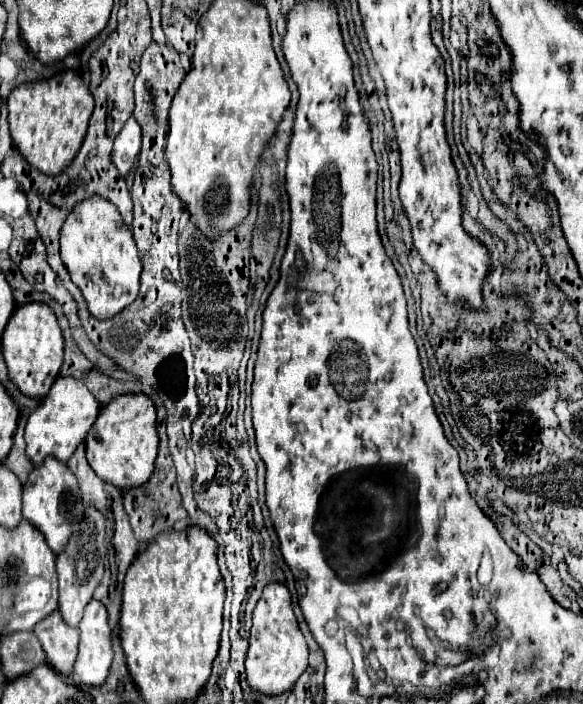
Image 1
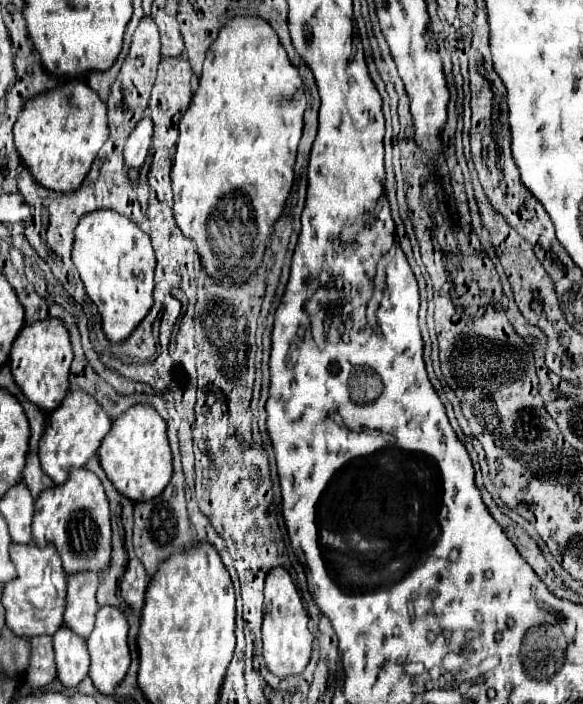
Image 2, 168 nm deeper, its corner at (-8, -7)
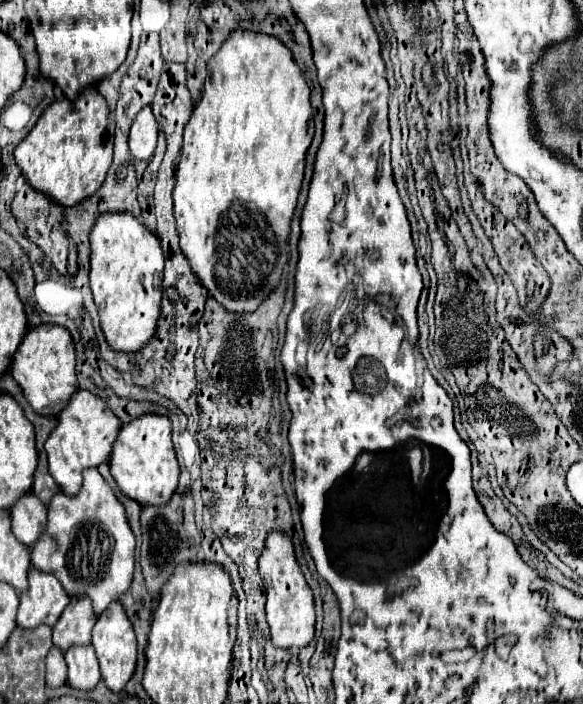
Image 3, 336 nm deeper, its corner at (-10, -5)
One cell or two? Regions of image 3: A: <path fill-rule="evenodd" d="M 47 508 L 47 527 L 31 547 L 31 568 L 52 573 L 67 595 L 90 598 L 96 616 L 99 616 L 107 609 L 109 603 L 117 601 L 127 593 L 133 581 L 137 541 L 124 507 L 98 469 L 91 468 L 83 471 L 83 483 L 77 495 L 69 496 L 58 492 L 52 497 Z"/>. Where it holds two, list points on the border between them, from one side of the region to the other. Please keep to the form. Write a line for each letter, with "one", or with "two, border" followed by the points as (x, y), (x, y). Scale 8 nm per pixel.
A: one

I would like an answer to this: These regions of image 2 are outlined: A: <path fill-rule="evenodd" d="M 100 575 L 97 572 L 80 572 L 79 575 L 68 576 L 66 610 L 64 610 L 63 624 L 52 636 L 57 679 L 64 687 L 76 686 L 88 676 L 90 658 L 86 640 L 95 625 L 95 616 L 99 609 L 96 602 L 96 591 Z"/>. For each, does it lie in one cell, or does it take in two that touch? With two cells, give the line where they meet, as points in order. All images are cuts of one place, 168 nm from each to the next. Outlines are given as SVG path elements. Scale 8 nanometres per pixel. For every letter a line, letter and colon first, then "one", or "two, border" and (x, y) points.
A: two, border (62, 624), (74, 632), (85, 640)

